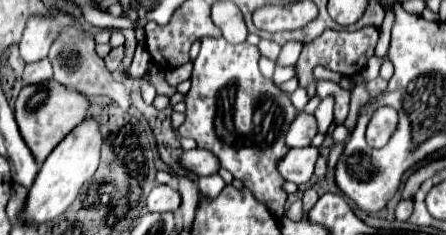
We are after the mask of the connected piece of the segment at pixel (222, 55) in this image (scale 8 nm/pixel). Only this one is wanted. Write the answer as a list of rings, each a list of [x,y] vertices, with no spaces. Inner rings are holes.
[[[202,38],[202,48],[198,54],[198,60],[194,60],[192,70],[192,90],[186,96],[186,120],[178,128],[180,136],[194,138],[200,148],[210,150],[218,156],[220,164],[232,172],[234,178],[242,180],[242,184],[256,194],[260,202],[264,202],[276,218],[284,214],[286,204],[286,192],[282,190],[284,178],[280,178],[276,170],[276,162],[284,158],[288,148],[284,146],[284,134],[288,132],[288,126],[292,124],[296,116],[296,108],[290,104],[290,98],[278,90],[278,86],[264,78],[258,70],[258,58],[260,52],[256,46],[244,44],[228,44],[224,38]]]

